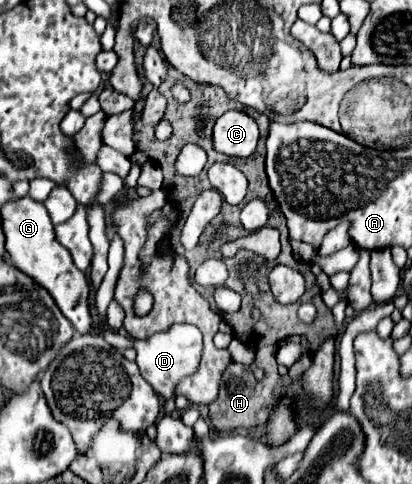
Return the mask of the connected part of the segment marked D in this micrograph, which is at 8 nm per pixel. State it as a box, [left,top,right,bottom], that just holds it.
[100,324,201,398]

